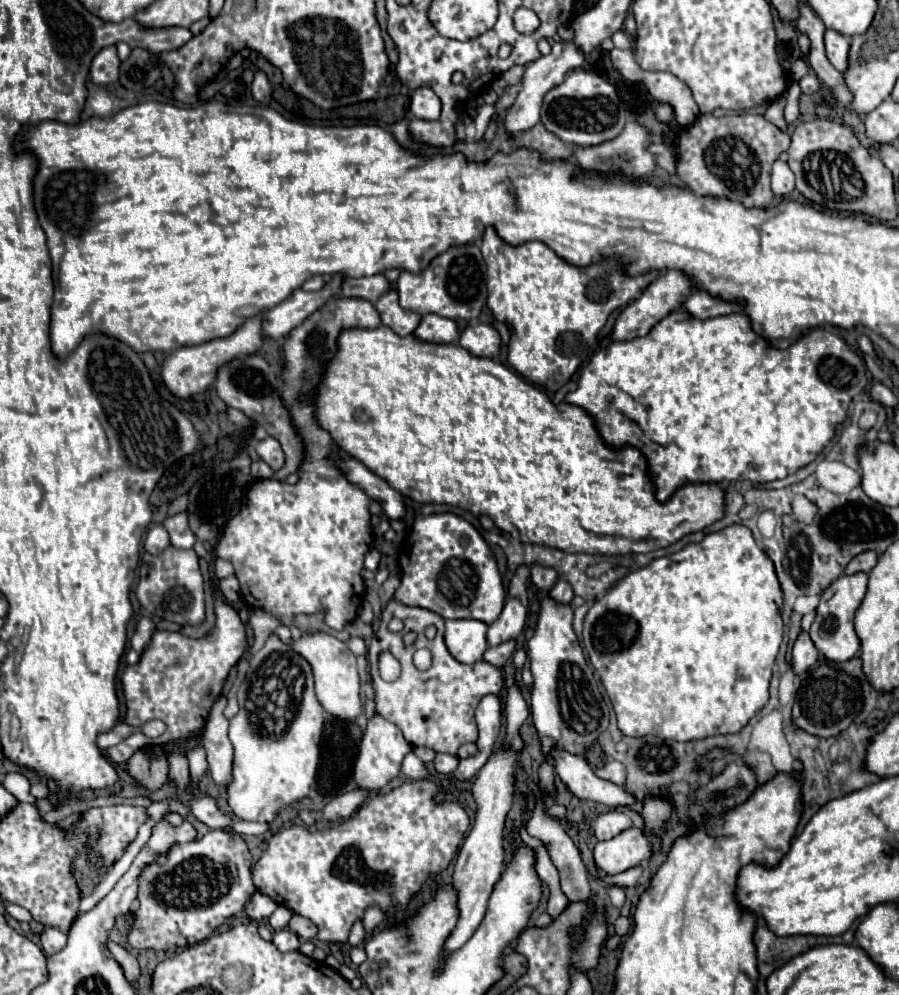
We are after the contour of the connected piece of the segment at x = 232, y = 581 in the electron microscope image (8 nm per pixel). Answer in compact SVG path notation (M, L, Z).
M229 576L229 578L223 578L221 582L219 582L219 588L221 588L221 592L223 592L223 596L225 596L225 600L227 602L237 602L239 598L241 598L241 594L239 594L239 582L237 582L237 578L235 576Z

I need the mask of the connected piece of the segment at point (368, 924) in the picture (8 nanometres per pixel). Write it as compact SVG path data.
M371 906L371 908L365 912L365 916L363 916L363 924L365 924L365 928L367 928L367 934L371 934L383 918L385 918L383 912L381 912L377 906Z

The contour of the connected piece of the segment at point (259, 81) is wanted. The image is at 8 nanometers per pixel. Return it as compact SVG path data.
M255 72L255 80L253 80L253 86L251 86L251 92L253 92L253 98L261 104L269 104L271 102L271 84L269 84L269 78L265 72Z

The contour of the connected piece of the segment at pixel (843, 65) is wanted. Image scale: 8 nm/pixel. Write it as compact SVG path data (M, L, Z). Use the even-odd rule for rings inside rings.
M827 30L825 32L825 48L827 48L827 58L829 62L845 74L849 68L849 38L841 36L839 32Z

